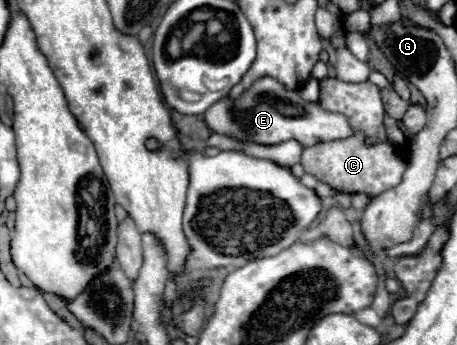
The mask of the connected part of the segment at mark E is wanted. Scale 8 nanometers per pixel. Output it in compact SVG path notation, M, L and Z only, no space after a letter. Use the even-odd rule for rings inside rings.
M271 76L255 80L251 88L245 90L239 98L221 98L205 112L203 118L211 132L255 144L279 144L295 138L303 146L313 146L325 140L347 138L351 134L351 128L343 114L321 110L319 104L303 100L297 90L285 88L285 84Z

